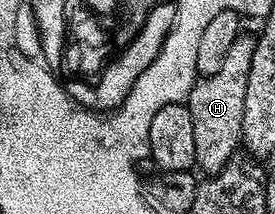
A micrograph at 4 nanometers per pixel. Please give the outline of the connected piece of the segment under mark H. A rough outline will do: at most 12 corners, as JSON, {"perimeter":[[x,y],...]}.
{"perimeter":[[254,38],[231,43],[215,75],[193,84],[196,168],[238,152]]}

